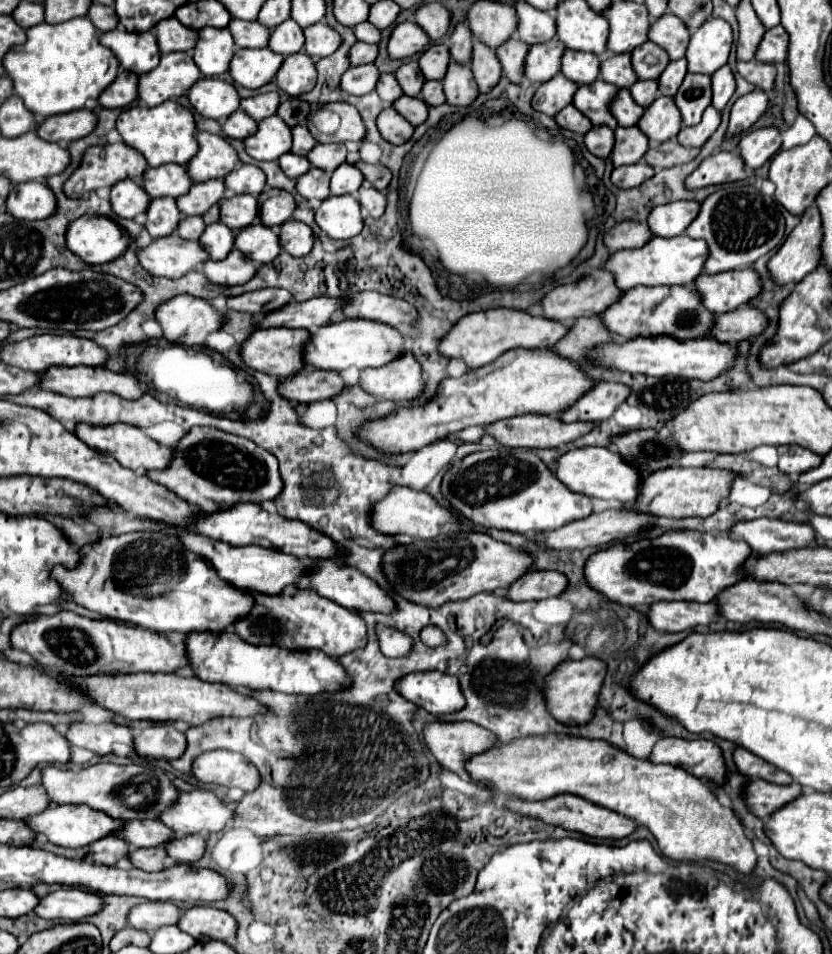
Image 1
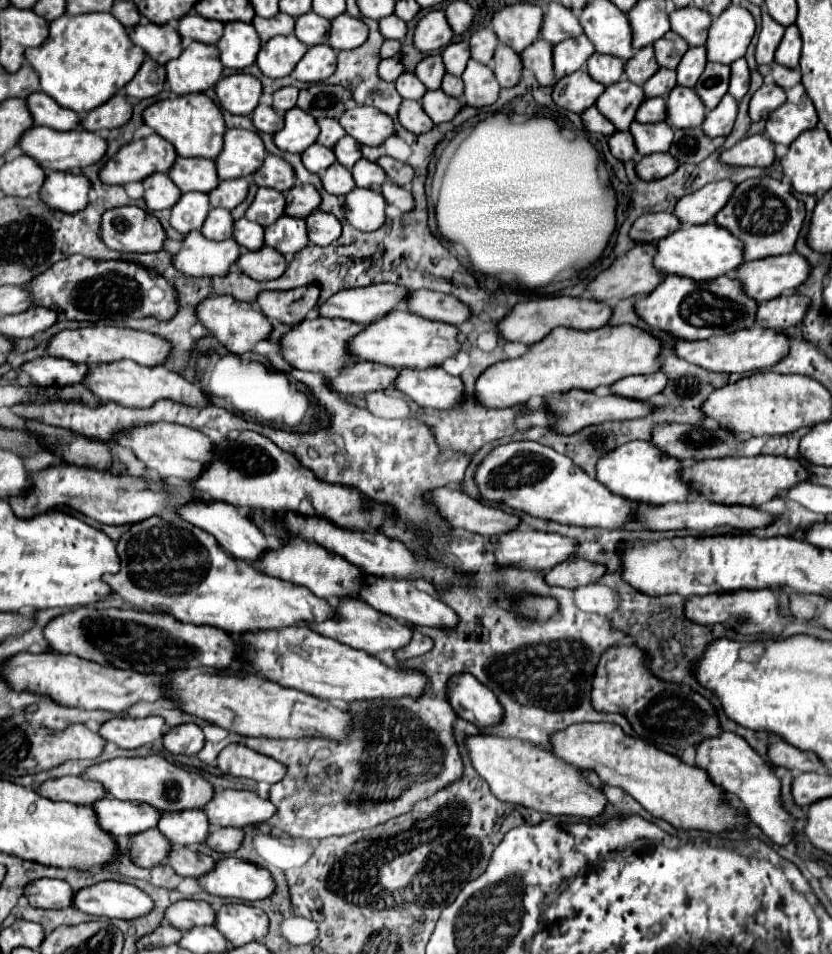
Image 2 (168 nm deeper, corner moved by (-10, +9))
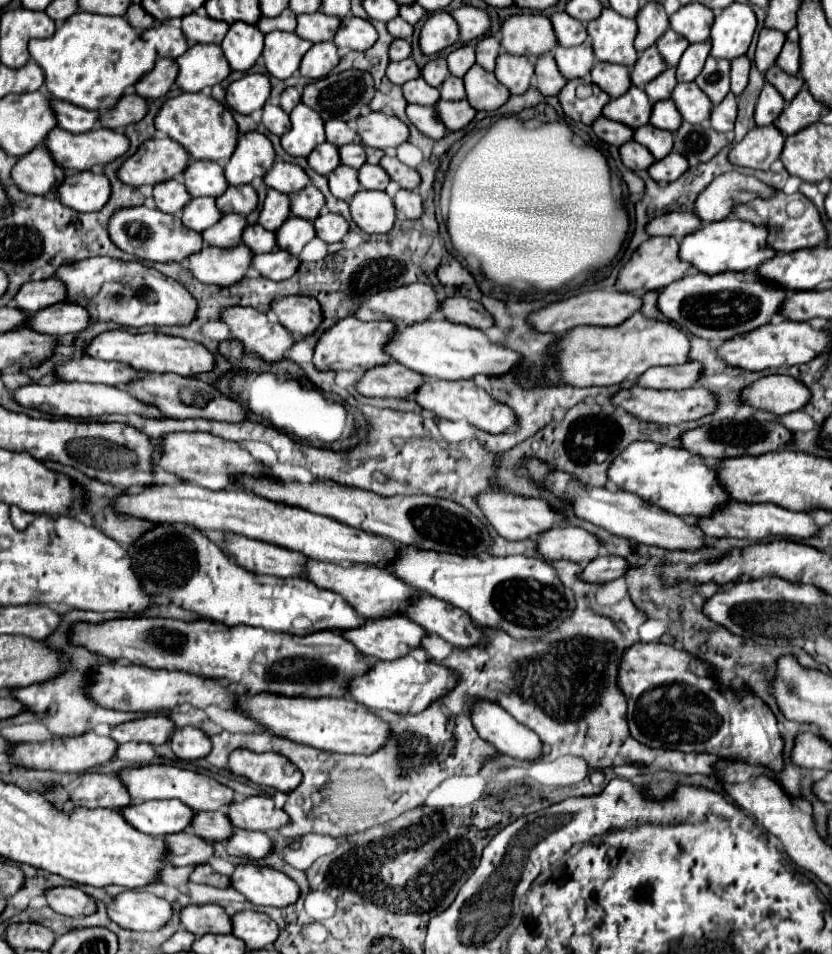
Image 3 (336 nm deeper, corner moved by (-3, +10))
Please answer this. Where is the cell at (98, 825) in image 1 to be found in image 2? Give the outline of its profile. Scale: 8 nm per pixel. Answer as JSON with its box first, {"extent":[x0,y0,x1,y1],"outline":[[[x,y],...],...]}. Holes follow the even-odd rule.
{"extent":[93,797,163,837],"outline":[[[105,797],[93,803],[93,809],[99,817],[101,827],[115,837],[129,837],[157,827],[163,815],[159,809],[153,809],[151,805],[119,801],[113,797]]]}

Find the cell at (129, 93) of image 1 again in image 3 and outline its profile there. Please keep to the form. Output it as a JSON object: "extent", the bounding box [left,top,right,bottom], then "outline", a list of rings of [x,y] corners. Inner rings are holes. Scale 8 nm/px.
{"extent":[134,58,178,100],"outline":[[[158,58],[154,68],[144,74],[138,84],[134,84],[134,90],[138,96],[150,100],[150,98],[160,98],[164,96],[170,86],[174,84],[174,78],[176,78],[176,72],[178,72],[178,66],[174,60],[168,60],[168,58]]]}

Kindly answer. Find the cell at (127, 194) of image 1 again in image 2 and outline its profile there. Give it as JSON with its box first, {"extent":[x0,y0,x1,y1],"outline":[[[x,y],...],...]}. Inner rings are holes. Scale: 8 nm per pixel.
{"extent":[143,173,181,211],"outline":[[[153,173],[143,181],[143,185],[145,185],[145,203],[147,209],[151,211],[171,209],[181,197],[181,191],[173,185],[167,173]]]}

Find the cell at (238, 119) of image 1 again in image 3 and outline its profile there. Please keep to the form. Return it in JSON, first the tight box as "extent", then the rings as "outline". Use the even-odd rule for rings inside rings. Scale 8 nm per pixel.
{"extent":[262,104,290,134],"outline":[[[264,104],[262,108],[262,126],[266,130],[270,130],[272,134],[282,134],[286,132],[286,128],[290,128],[290,118],[286,112],[282,112],[280,106],[274,104]]]}

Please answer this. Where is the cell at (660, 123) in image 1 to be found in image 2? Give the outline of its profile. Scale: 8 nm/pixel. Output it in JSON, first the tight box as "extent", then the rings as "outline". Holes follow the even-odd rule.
{"extent":[667,85,707,129],"outline":[[[677,85],[667,97],[667,119],[679,129],[699,127],[703,123],[705,113],[707,113],[705,105],[689,87]]]}

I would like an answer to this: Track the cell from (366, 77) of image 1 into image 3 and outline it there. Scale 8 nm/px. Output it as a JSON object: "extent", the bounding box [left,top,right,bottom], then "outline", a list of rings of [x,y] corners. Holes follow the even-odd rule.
{"extent":[386,58,420,86],"outline":[[[406,58],[402,62],[390,62],[386,68],[386,78],[398,86],[412,78],[418,78],[418,76],[420,76],[420,70],[412,58]]]}

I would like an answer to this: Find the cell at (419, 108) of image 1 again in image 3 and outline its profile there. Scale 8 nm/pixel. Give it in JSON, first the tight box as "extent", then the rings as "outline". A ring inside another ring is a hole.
{"extent":[434,100,476,130],"outline":[[[438,100],[434,104],[440,122],[448,128],[448,130],[460,130],[464,128],[476,114],[476,110],[466,102],[466,100],[458,100],[458,102],[450,102],[450,100]]]}

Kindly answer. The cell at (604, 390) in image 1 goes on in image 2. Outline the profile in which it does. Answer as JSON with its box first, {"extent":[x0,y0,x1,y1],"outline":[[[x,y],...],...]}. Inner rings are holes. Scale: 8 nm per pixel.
{"extent":[609,371,667,399],"outline":[[[661,371],[651,375],[631,375],[611,385],[609,393],[631,397],[631,399],[647,399],[647,397],[659,395],[661,389],[665,389],[665,381],[667,379]]]}

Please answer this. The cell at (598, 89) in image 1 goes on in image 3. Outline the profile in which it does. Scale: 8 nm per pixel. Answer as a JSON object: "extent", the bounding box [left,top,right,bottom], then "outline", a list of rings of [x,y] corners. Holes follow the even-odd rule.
{"extent":[602,86,652,128],"outline":[[[630,86],[624,96],[610,98],[610,102],[604,106],[602,114],[606,118],[622,122],[630,128],[638,128],[642,124],[648,124],[650,108],[652,108],[652,102],[646,96],[646,92],[636,86]]]}

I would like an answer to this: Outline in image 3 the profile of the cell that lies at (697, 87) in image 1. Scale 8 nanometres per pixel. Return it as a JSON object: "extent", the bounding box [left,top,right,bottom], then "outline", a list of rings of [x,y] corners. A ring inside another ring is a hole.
{"extent":[694,58,730,104],"outline":[[[708,58],[702,72],[694,80],[702,92],[710,98],[712,104],[718,104],[724,100],[724,96],[730,92],[730,62],[728,60],[714,60]]]}

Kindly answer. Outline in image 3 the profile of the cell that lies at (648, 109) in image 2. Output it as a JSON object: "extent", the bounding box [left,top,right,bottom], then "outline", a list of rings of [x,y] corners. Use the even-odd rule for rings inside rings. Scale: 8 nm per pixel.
{"extent":[650,100,682,130],"outline":[[[660,100],[654,104],[652,114],[650,114],[650,124],[662,130],[674,130],[678,128],[678,124],[682,122],[682,118],[678,116],[674,104],[670,104],[670,100]]]}

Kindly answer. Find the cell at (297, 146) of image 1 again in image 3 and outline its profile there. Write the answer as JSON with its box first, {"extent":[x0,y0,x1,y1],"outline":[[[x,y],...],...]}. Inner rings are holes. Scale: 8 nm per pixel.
{"extent":[324,120,356,146],"outline":[[[328,120],[324,124],[324,130],[326,130],[326,142],[330,142],[334,146],[350,144],[356,140],[356,132],[342,120]]]}

